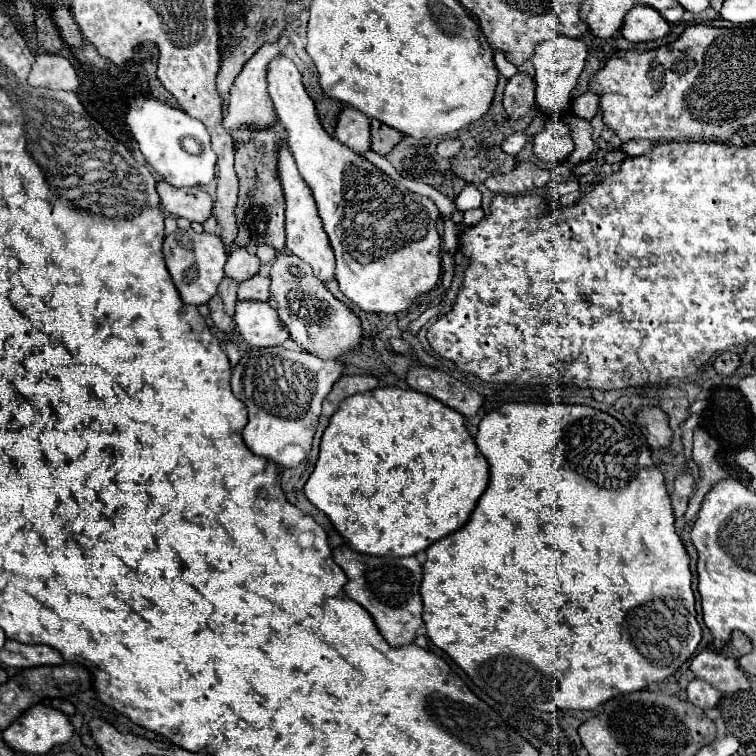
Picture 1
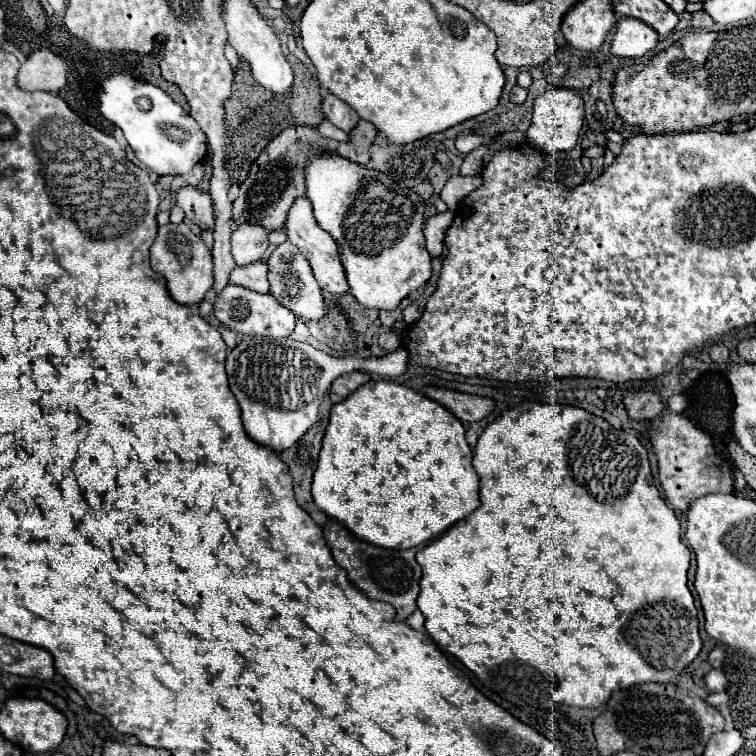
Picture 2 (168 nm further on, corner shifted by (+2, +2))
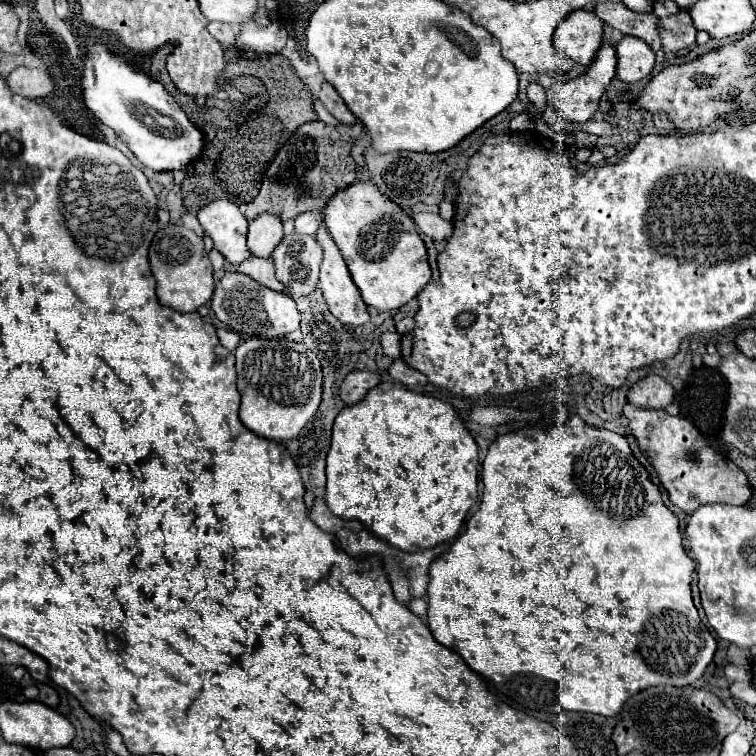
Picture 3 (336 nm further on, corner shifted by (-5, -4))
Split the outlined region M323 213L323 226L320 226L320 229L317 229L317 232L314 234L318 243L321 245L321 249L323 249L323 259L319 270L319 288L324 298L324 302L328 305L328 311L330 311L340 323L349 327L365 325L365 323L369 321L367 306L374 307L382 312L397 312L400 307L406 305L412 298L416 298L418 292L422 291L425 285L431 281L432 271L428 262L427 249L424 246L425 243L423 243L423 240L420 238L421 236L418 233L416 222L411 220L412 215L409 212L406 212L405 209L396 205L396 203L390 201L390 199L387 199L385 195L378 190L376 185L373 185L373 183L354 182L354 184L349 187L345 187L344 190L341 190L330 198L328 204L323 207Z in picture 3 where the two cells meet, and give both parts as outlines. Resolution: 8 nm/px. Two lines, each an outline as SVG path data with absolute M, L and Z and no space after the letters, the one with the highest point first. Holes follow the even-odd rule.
M354 182L349 187L345 187L330 198L328 204L323 207L323 213L323 226L327 228L327 232L336 243L346 262L351 279L360 290L366 306L374 307L382 312L397 312L412 298L416 298L418 292L431 281L432 271L428 262L427 249L420 238L416 222L411 220L412 215L387 199L373 183Z
M320 226L320 229L317 229L314 236L321 245L321 249L323 249L323 259L319 270L319 288L324 302L328 305L328 311L345 326L365 325L369 321L367 306L362 299L360 290L354 285L346 262L344 262L344 258L342 258L332 236L329 235L325 226Z

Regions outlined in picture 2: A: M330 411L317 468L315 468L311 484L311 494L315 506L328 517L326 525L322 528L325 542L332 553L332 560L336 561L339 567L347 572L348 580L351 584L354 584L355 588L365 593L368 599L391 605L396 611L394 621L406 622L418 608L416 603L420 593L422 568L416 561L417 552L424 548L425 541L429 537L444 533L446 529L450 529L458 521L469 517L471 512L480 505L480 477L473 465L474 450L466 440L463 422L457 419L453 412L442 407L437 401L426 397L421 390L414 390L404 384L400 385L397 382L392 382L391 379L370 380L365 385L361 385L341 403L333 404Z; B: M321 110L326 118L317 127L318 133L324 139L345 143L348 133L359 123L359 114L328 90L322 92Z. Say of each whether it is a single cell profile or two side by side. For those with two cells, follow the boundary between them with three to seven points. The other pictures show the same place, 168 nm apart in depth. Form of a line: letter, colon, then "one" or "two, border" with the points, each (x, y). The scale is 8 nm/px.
A: two, border (328, 518), (335, 519), (360, 540), (385, 548), (403, 549), (420, 543), (424, 545)
B: two, border (325, 118), (336, 126), (347, 134)

